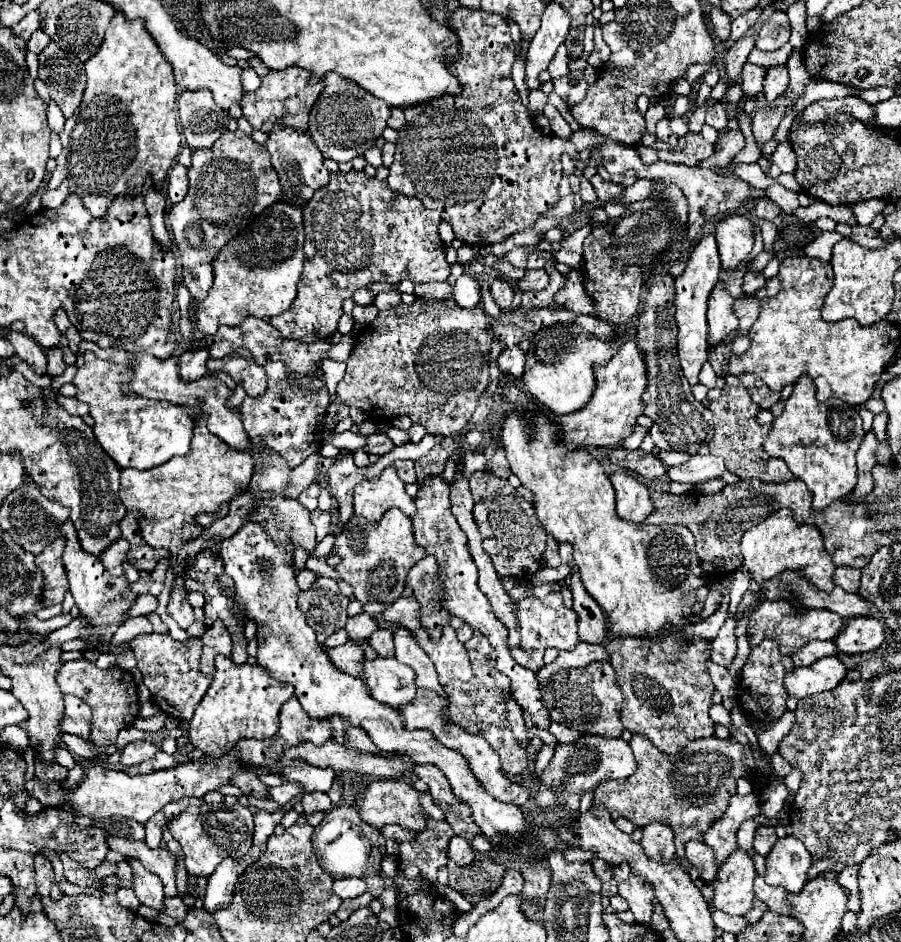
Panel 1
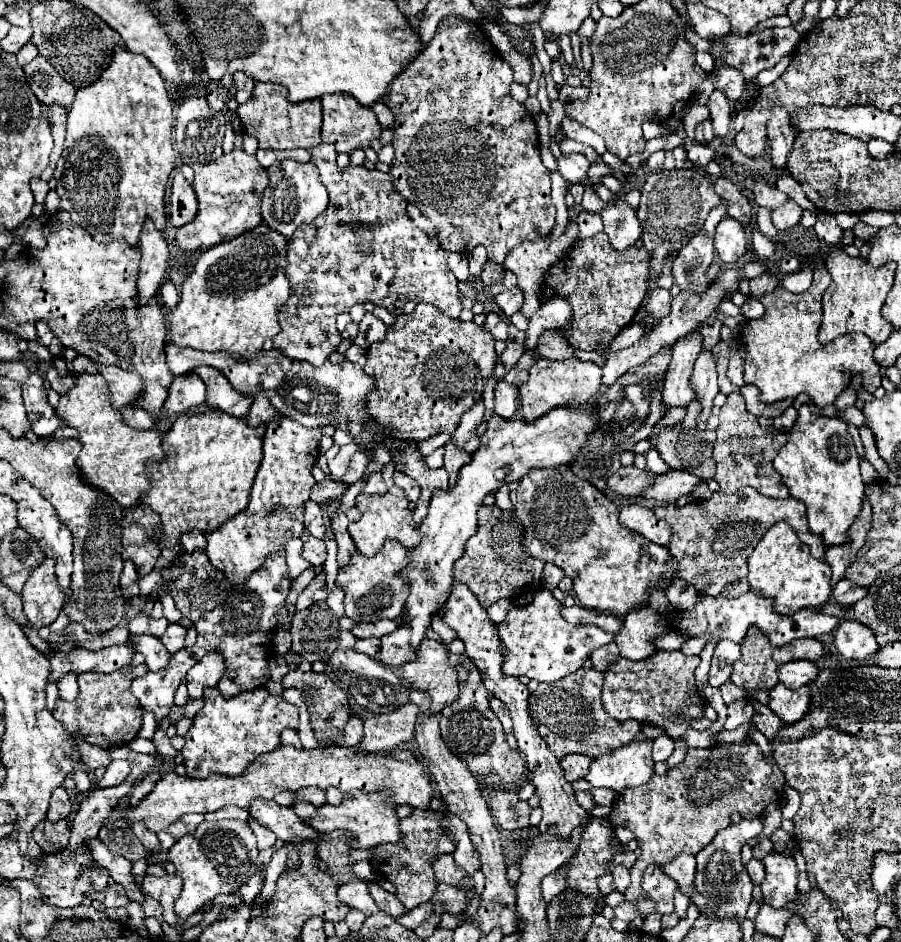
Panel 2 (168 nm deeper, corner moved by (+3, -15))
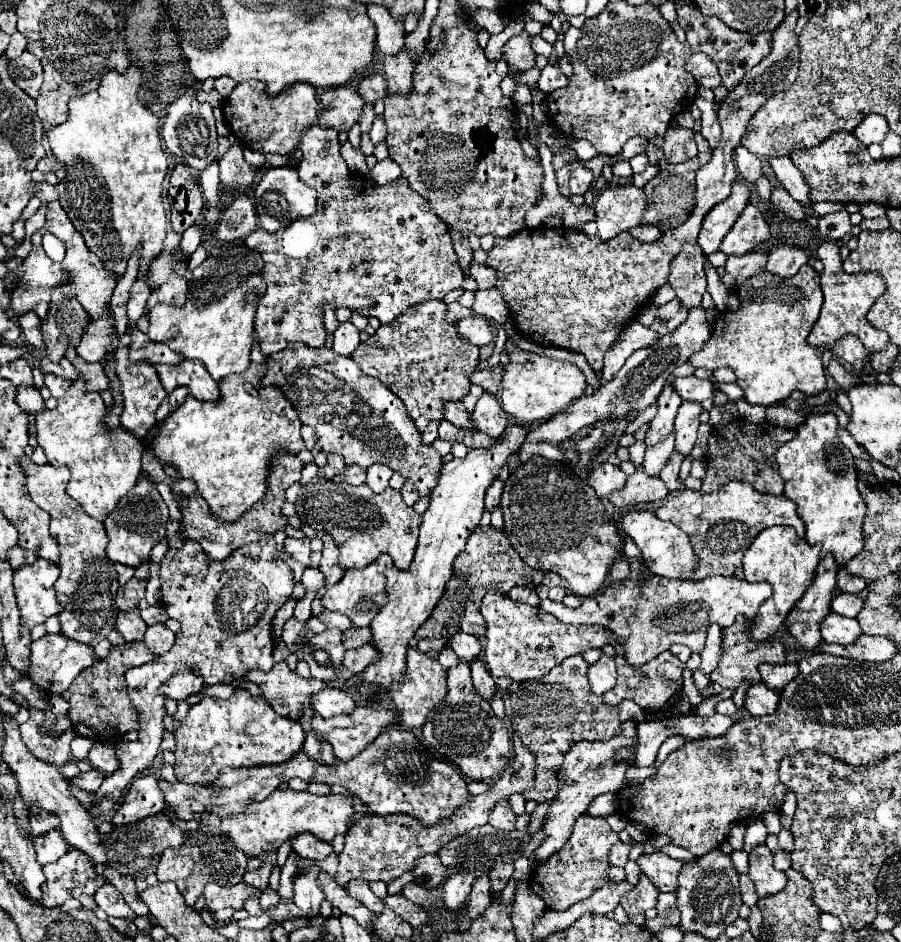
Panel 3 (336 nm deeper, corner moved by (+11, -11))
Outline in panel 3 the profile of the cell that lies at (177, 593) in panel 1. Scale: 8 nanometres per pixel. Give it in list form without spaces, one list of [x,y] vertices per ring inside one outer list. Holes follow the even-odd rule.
[[[152,625],[146,629],[146,635],[144,635],[144,643],[154,655],[168,653],[170,647],[174,645],[174,639],[176,639],[176,635],[170,629],[166,629],[164,625]]]

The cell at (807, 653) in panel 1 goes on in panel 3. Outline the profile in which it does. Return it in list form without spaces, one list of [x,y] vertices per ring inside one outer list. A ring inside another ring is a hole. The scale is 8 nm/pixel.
[[[784,663],[784,665],[760,665],[758,667],[760,675],[762,675],[762,683],[766,683],[766,687],[772,687],[774,691],[782,691],[796,675],[798,675],[798,667],[794,663]]]

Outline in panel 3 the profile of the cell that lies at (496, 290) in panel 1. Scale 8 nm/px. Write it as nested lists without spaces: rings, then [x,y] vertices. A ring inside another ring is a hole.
[[[472,315],[472,317],[468,317],[468,319],[458,321],[456,327],[458,327],[458,331],[460,331],[460,337],[462,337],[462,339],[468,339],[470,343],[476,343],[476,347],[482,347],[482,345],[488,345],[490,341],[494,341],[492,325],[490,325],[490,321],[486,321],[484,317]]]

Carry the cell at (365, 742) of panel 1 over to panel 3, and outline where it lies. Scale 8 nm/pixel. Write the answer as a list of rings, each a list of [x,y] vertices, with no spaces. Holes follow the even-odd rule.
[[[324,687],[324,691],[318,691],[316,695],[312,695],[312,707],[324,719],[330,719],[340,713],[352,713],[356,709],[356,703],[350,697],[350,693],[346,693],[342,689]]]

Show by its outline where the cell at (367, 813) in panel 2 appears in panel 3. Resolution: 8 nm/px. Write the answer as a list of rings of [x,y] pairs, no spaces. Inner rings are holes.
[[[276,789],[264,801],[252,801],[244,813],[232,817],[210,817],[208,825],[216,827],[222,835],[228,835],[240,851],[248,857],[260,857],[264,853],[276,851],[282,843],[290,841],[296,835],[310,833],[320,841],[330,843],[336,835],[346,835],[350,829],[352,817],[352,797],[344,795],[326,795],[318,797],[308,791],[294,791],[294,789]]]

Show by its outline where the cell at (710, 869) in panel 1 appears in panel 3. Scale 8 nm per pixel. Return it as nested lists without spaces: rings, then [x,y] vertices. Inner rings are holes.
[[[644,853],[638,857],[640,871],[656,885],[658,891],[676,891],[678,887],[678,873],[682,863],[668,857],[666,853]]]

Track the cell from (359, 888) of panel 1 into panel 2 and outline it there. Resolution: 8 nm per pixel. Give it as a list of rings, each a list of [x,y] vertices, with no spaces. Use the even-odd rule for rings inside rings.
[[[350,881],[342,887],[338,887],[338,899],[340,899],[340,903],[348,905],[350,909],[362,911],[366,917],[372,913],[378,913],[378,907],[376,907],[374,899],[370,897],[364,881]]]

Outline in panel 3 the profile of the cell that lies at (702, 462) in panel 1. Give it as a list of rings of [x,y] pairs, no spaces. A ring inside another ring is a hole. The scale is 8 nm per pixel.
[[[636,471],[626,479],[626,485],[620,491],[614,491],[606,499],[616,509],[632,509],[638,503],[654,503],[668,495],[666,485],[658,477],[648,477],[644,471]]]

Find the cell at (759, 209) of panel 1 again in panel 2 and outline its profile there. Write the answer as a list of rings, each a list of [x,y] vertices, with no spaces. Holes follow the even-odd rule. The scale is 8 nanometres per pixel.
[[[792,199],[788,201],[788,205],[772,211],[772,223],[774,223],[774,227],[776,227],[778,231],[796,225],[796,223],[800,221],[800,217],[802,217],[802,209],[800,209]]]

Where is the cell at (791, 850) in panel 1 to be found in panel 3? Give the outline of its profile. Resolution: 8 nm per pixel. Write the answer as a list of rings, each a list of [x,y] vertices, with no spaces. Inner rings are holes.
[[[758,845],[752,849],[748,875],[756,887],[758,897],[780,893],[786,887],[786,875],[782,871],[774,869],[772,851],[766,845]]]

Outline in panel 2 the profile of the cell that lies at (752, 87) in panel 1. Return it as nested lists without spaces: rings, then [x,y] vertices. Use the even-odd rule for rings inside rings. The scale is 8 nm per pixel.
[[[722,67],[718,71],[718,77],[716,77],[716,83],[714,83],[716,89],[722,89],[728,99],[734,99],[734,101],[740,101],[744,89],[746,89],[746,81],[744,77],[740,75],[740,71],[736,71],[734,67]]]

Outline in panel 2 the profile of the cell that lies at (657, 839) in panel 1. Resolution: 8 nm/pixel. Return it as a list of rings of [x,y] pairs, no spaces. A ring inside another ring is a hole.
[[[652,865],[644,871],[642,887],[656,901],[656,913],[666,915],[666,913],[674,911],[672,897],[678,887],[676,887],[676,883],[672,883],[672,879],[668,879],[668,875],[664,875],[664,871],[660,871],[660,865]]]

